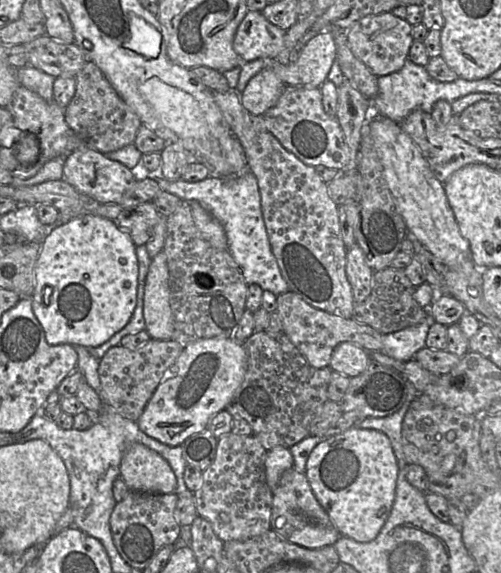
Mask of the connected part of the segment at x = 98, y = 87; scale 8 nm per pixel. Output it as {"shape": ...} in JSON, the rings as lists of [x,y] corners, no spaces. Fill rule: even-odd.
{"shape":[[[87,61],[76,75],[76,92],[65,108],[65,120],[84,143],[107,154],[134,143],[142,121],[111,85],[102,70]]]}

